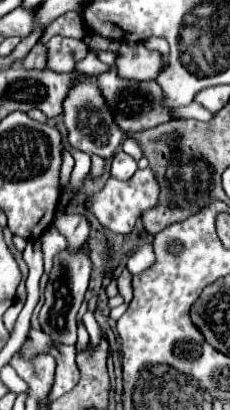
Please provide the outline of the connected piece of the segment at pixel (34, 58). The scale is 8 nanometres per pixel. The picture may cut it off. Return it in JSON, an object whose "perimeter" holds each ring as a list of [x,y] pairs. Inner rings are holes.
{"perimeter":[[[38,42],[34,46],[34,50],[28,52],[28,56],[22,60],[22,66],[26,70],[44,70],[46,66],[46,46],[42,42]]]}

